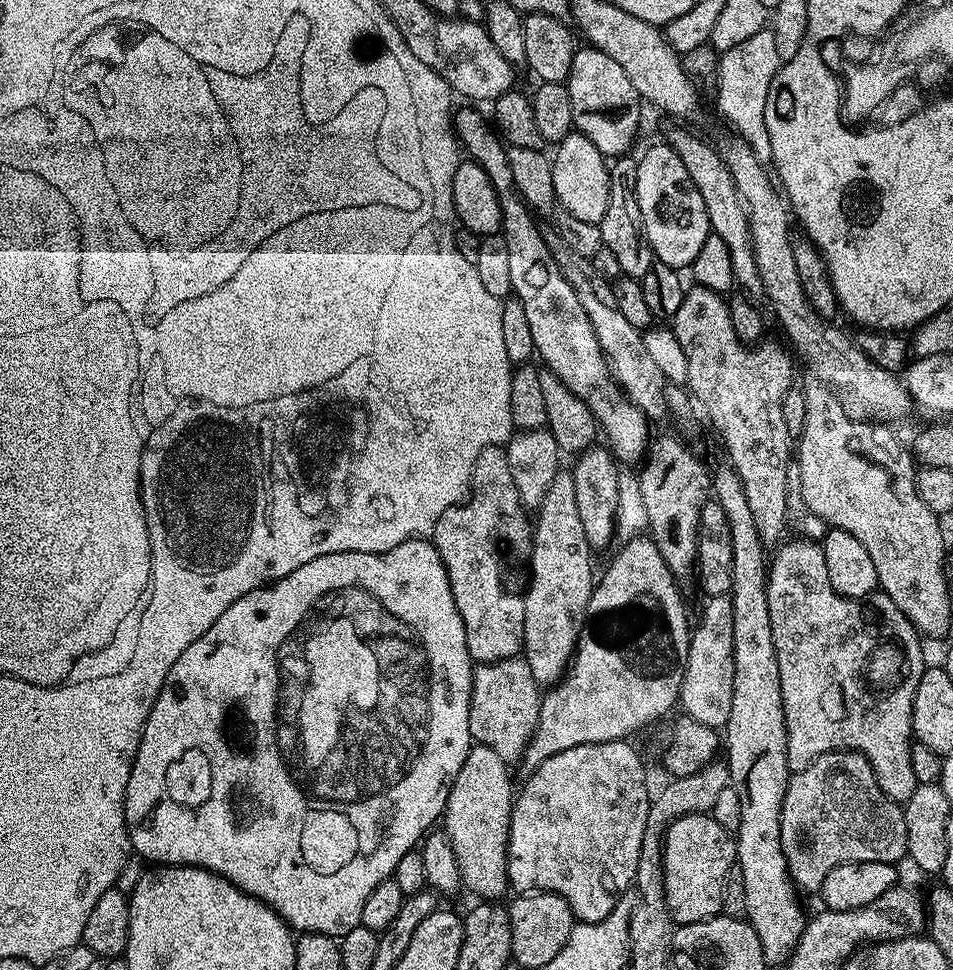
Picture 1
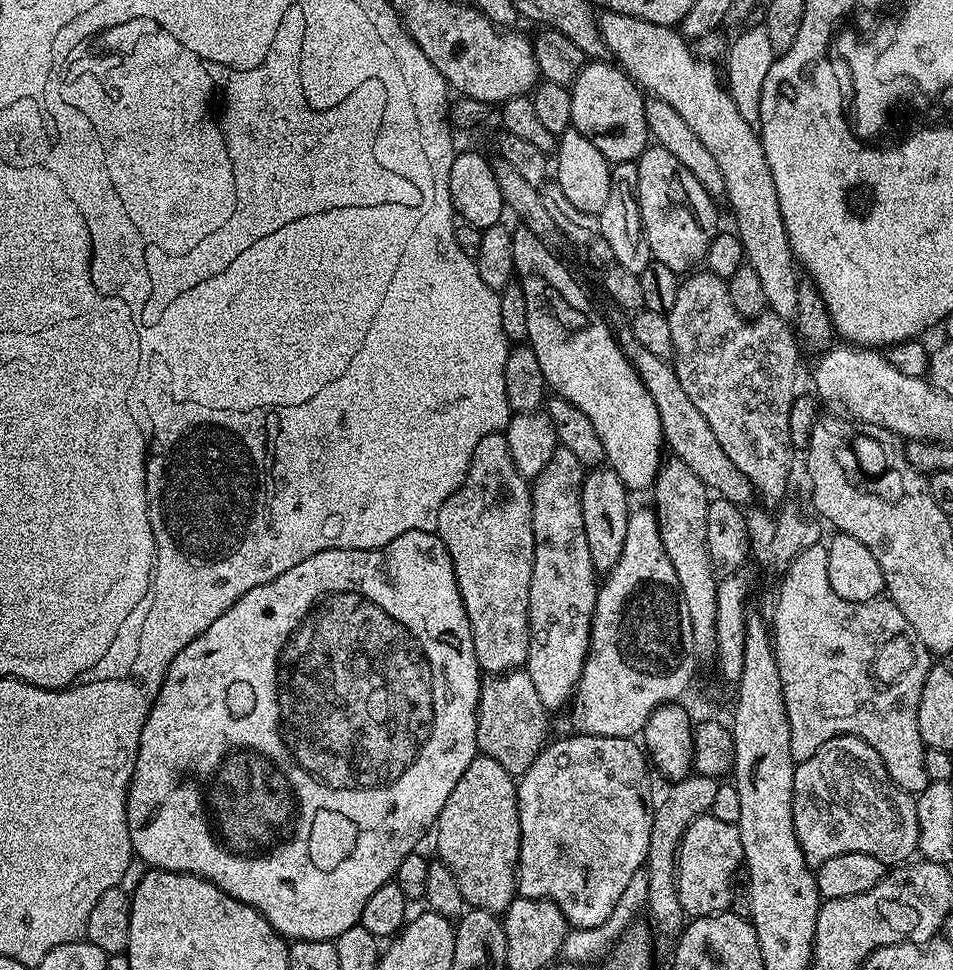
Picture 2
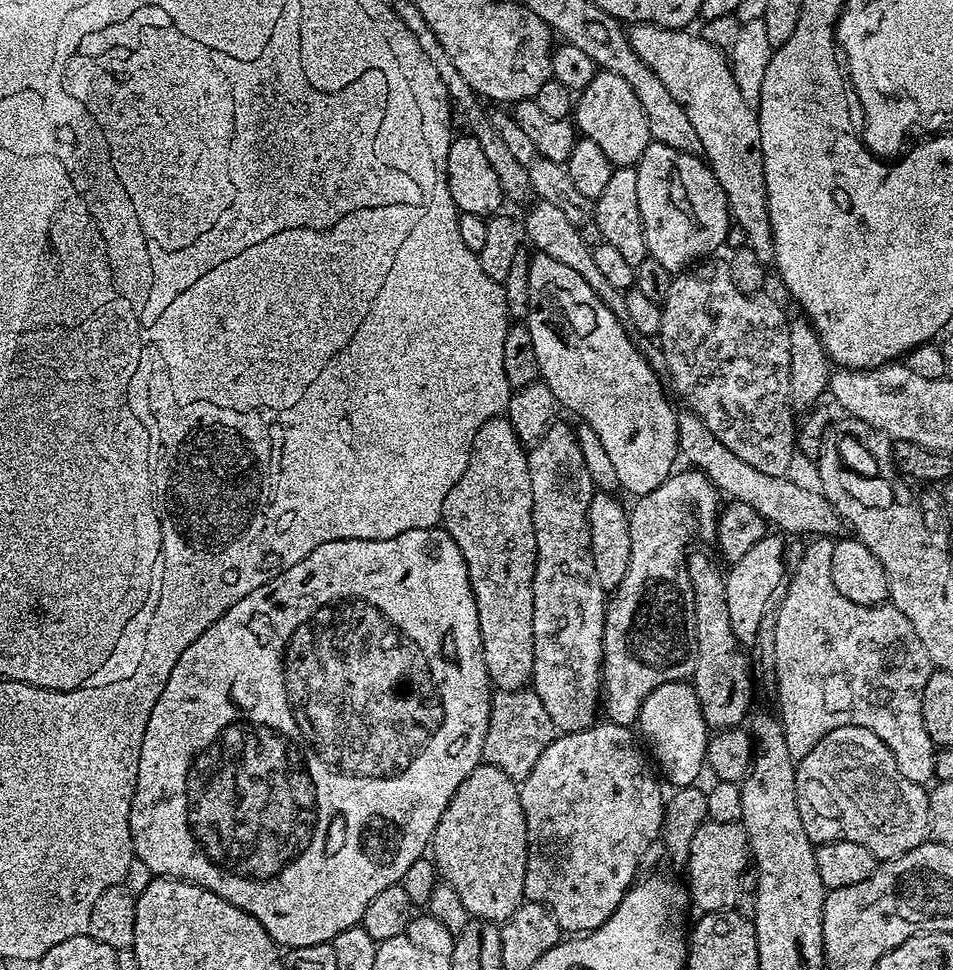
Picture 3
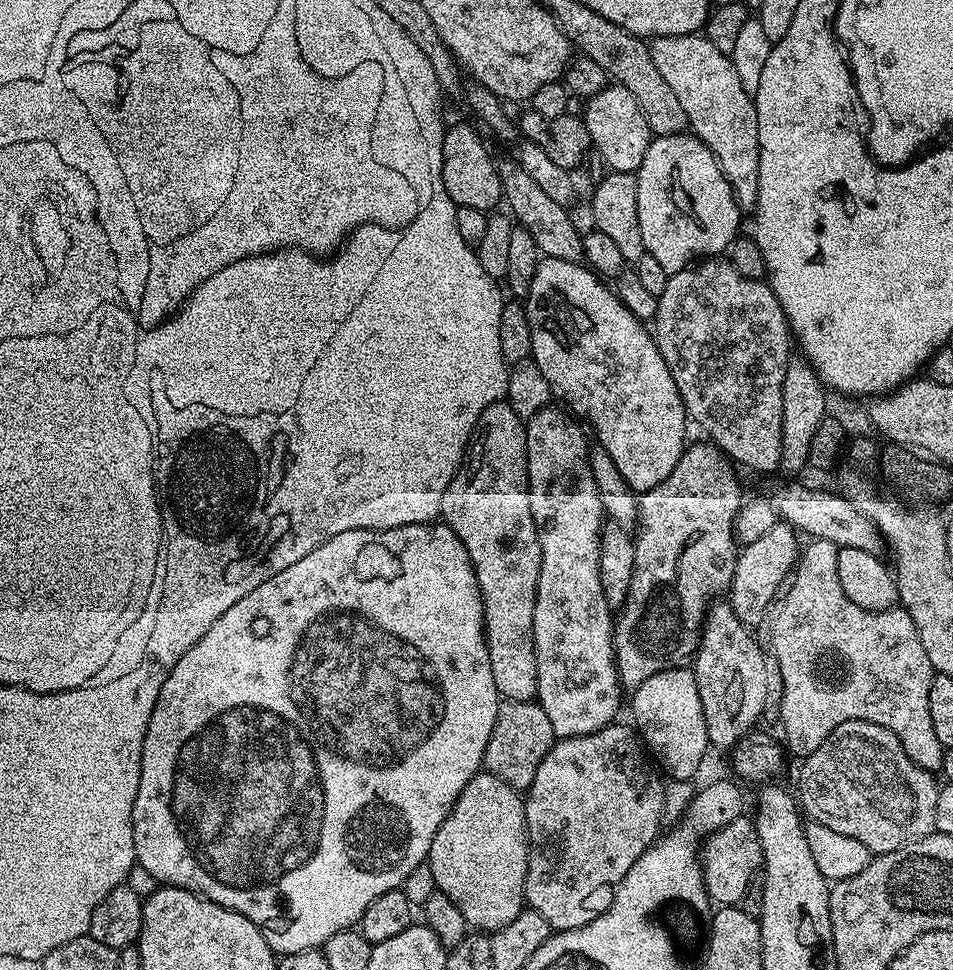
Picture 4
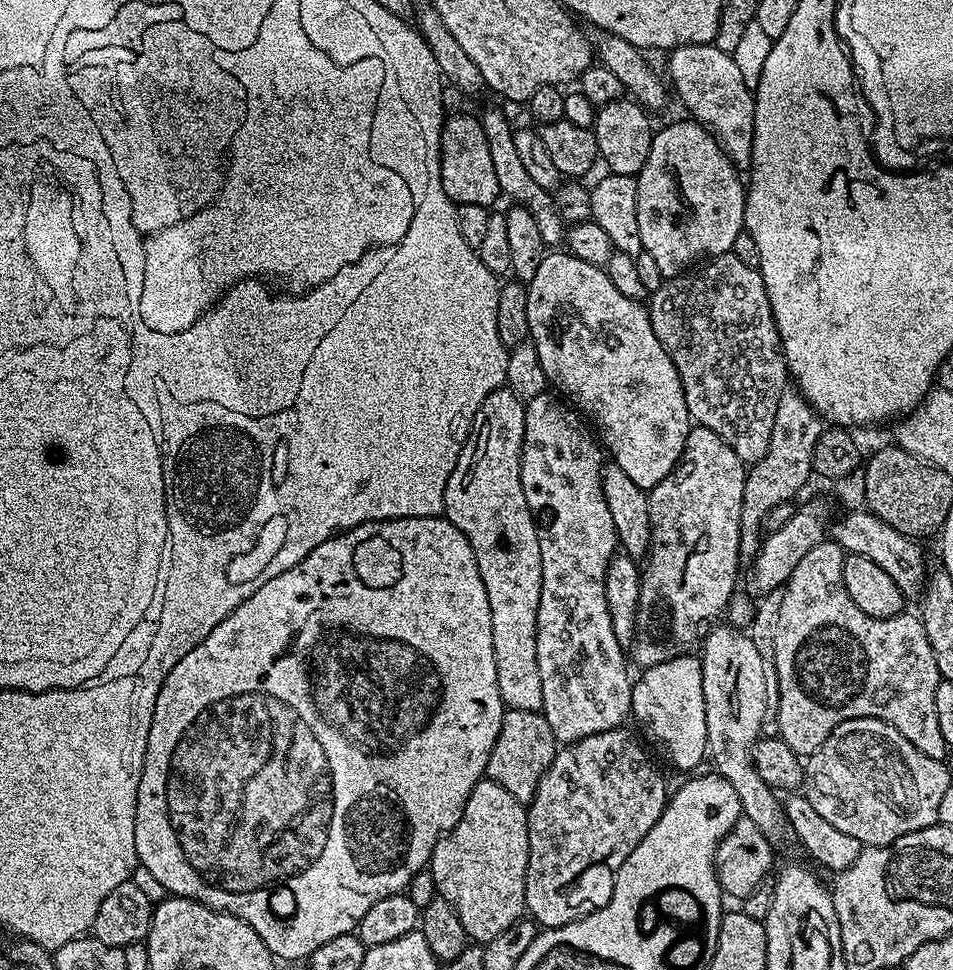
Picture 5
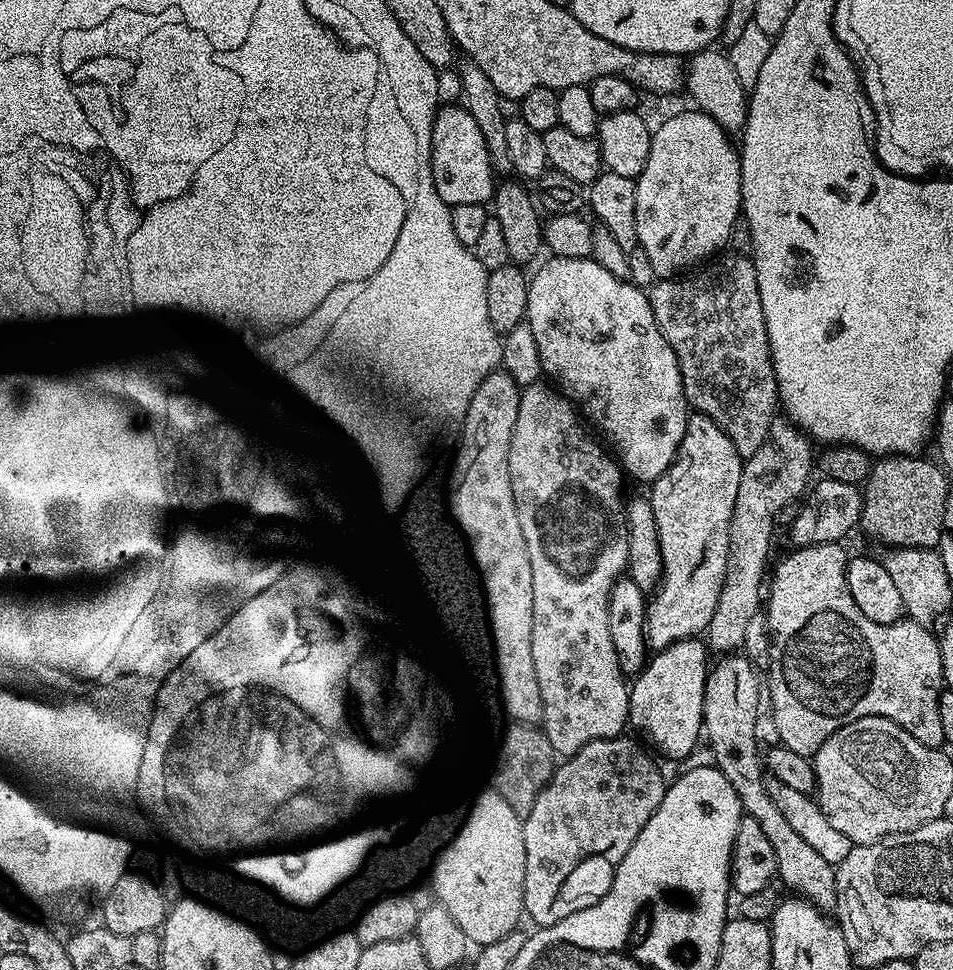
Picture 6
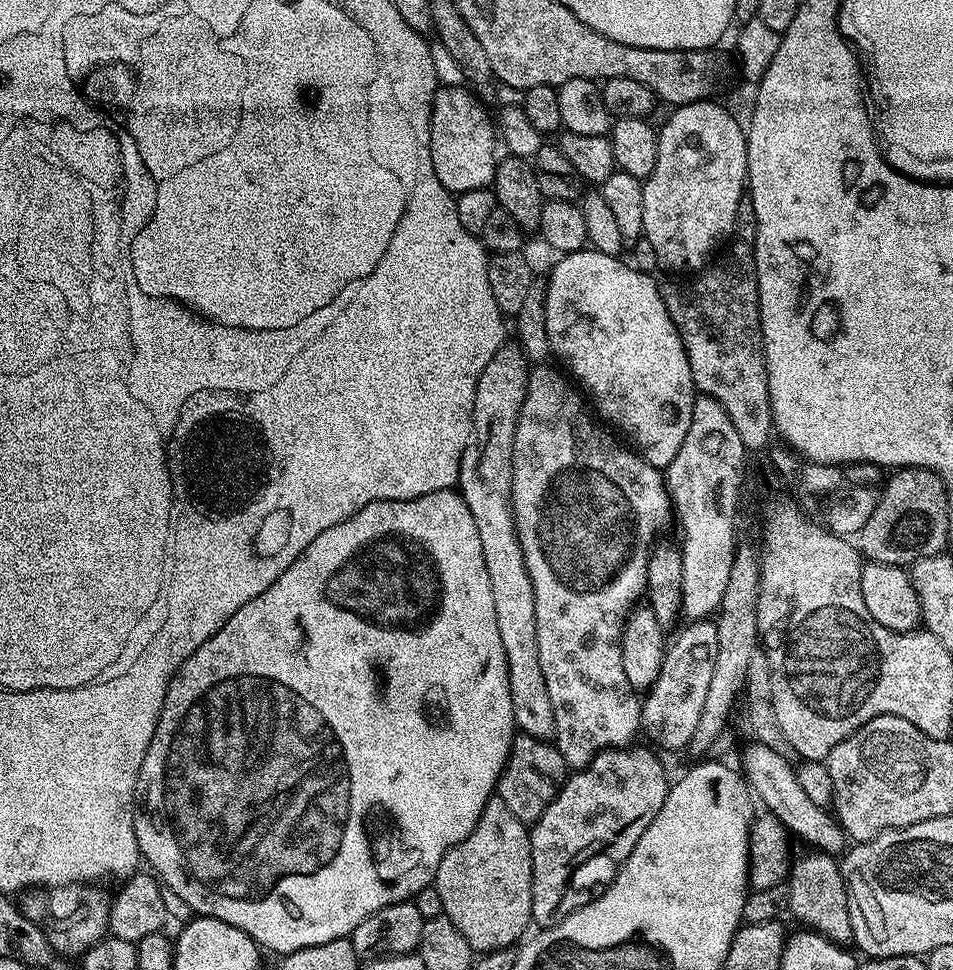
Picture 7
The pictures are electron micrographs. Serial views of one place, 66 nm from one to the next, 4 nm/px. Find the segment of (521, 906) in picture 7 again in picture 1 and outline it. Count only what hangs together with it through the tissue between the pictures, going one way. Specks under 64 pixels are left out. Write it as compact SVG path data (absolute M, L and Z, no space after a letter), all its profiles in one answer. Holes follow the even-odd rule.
M476 744L466 754L462 770L452 783L448 801L442 817L443 831L448 834L448 841L458 858L460 879L465 889L488 902L496 902L500 895L509 891L508 882L508 831L512 821L514 788L510 765L490 746Z

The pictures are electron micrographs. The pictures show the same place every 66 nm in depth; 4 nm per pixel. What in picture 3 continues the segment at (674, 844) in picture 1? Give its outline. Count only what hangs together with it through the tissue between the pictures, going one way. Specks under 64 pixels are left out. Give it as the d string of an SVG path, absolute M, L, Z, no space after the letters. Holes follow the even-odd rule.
M705 820L694 834L694 838L690 838L690 850L686 861L688 867L686 887L691 903L695 907L697 904L701 913L735 909L738 882L742 874L749 871L751 856L752 851L743 824Z

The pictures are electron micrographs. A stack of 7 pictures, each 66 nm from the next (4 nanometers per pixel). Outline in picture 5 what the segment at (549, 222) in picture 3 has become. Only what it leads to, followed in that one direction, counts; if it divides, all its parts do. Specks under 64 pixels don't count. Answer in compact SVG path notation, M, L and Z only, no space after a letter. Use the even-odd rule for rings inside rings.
M490 108L483 115L481 114L480 121L483 126L483 133L486 134L490 158L493 159L494 174L497 175L501 193L506 198L507 196L512 198L513 203L530 210L531 214L534 216L535 222L538 223L538 230L541 231L542 240L547 247L554 248L561 245L566 236L566 223L554 204L553 193L549 189L539 186L538 182L527 173L527 169L523 168L523 163L519 160L518 150L515 149L514 145L513 125L510 126L507 116L498 108Z

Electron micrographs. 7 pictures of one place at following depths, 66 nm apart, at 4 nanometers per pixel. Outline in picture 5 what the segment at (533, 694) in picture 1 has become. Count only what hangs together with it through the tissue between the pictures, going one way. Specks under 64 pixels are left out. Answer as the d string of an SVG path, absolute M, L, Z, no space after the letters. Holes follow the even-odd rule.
M507 709L502 718L502 730L498 730L498 738L494 742L494 750L490 750L487 779L506 786L506 790L510 790L520 804L527 806L538 790L538 782L542 782L546 770L554 762L557 751L554 730L550 730L550 722L546 722L543 712Z

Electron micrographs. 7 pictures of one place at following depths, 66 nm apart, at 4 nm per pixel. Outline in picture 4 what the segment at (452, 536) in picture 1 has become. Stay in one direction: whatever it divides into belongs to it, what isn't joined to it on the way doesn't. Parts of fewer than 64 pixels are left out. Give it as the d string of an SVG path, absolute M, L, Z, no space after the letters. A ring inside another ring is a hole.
M507 402L488 404L472 431L464 463L442 494L439 519L447 524L466 546L484 603L484 641L488 644L490 670L504 700L536 700L538 662L534 650L534 602L542 566L540 539L530 514L528 497L528 451L526 424Z

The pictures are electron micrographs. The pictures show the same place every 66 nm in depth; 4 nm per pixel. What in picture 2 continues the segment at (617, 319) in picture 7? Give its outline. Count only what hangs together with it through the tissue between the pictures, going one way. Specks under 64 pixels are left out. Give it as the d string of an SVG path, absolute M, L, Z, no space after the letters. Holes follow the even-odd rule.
M516 226L511 231L514 276L522 286L522 294L526 294L527 343L532 345L534 354L538 354L545 385L566 402L574 402L574 406L578 406L578 410L590 418L598 439L602 441L605 461L629 490L651 489L666 456L662 419L654 398L647 392L642 378L623 352L617 333L612 328L608 329L599 310L588 301L583 286L572 277L571 270L551 252L552 248L547 243L539 240L527 228Z

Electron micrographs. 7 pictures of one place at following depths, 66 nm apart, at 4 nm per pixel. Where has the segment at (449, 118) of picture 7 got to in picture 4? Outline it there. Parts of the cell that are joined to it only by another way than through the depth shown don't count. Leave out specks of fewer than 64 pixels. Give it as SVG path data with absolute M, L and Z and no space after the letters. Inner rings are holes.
M456 124L447 129L442 142L442 170L438 177L442 190L457 208L471 206L474 210L491 213L501 203L502 193L497 161L492 161L484 140L468 124Z

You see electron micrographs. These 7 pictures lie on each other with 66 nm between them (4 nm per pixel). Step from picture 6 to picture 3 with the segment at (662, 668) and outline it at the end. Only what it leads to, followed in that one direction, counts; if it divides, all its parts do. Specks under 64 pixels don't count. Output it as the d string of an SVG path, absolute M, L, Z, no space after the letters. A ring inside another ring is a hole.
M683 680L666 682L666 686L658 686L658 690L651 692L646 702L642 702L638 732L646 741L647 751L659 775L665 781L668 779L673 789L691 788L699 781L696 779L699 778L700 771L703 773L706 768L710 729L704 720L696 690L691 683Z

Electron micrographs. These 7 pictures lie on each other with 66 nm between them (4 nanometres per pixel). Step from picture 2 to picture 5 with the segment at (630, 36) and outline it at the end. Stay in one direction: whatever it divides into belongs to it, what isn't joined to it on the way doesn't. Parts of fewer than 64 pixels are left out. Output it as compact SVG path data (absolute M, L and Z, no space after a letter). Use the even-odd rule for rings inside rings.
M715 43L687 44L671 49L667 56L667 79L675 95L677 92L681 102L688 107L687 115L696 123L704 125L716 137L737 169L747 169L752 163L756 101L753 91L743 81L731 53L718 50Z

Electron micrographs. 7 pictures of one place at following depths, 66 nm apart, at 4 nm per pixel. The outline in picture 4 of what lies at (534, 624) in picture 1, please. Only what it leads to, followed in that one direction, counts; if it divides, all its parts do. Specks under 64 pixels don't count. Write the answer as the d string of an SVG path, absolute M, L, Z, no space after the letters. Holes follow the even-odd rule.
M560 406L538 410L538 414L529 417L526 422L530 514L536 523L542 550L534 602L534 650L538 662L536 700L542 710L546 710L546 718L550 718L550 726L554 726L554 734L558 738L594 734L613 723L619 717L616 715L620 712L622 693L616 669L616 651L612 645L614 612L602 594L602 578L598 578L600 530L606 523L606 517L598 498L598 486L594 486L594 474L590 474L590 440L584 437L583 431L585 429Z

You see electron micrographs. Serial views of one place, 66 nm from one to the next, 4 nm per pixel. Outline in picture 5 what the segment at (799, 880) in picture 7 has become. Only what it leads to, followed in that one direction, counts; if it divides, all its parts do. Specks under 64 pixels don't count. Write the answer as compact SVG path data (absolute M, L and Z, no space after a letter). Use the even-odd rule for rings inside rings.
M731 626L720 627L713 627L712 631L708 633L704 639L702 655L700 656L702 698L706 710L706 734L708 735L707 755L710 757L710 764L712 760L713 766L716 767L713 769L722 778L726 778L726 782L730 782L730 786L734 786L734 794L738 794L740 811L743 816L750 818L750 822L754 822L754 826L758 826L758 830L762 830L766 842L770 842L773 849L780 850L783 844L793 843L794 840L788 816L784 813L784 800L781 797L776 797L779 796L777 789L766 786L766 782L762 782L762 777L758 774L752 761L754 746L765 731L765 729L763 730L764 719L767 716L769 719L770 716L770 704L768 708L770 668L766 663L765 653L764 656L760 653L759 646L748 637L748 634Z

